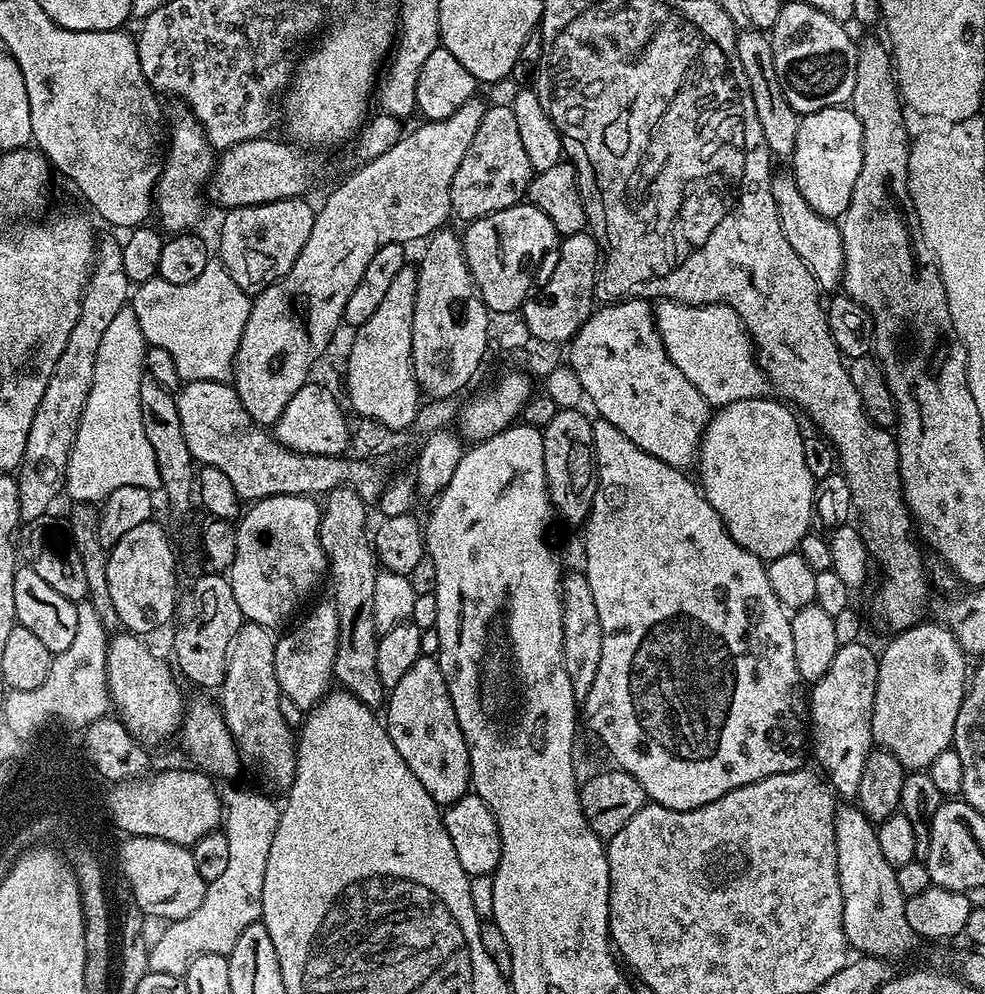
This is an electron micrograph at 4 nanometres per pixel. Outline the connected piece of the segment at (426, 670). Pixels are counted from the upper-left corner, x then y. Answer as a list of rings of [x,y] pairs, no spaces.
[[[435,656],[418,657],[414,666],[410,666],[409,672],[398,681],[398,686],[387,693],[387,708],[386,727],[390,742],[394,742],[394,750],[402,754],[402,762],[410,766],[414,778],[426,786],[426,794],[441,806],[453,804],[458,802],[458,798],[469,795],[472,771],[468,743],[462,734],[462,726],[458,726],[458,714],[439,659]]]

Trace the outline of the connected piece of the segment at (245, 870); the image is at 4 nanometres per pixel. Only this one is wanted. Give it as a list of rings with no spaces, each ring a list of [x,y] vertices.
[[[228,788],[222,792],[222,828],[230,842],[230,863],[219,878],[207,881],[208,893],[202,898],[202,906],[186,918],[173,920],[160,937],[151,941],[148,949],[150,972],[170,974],[183,978],[188,972],[190,962],[202,954],[227,956],[234,950],[238,938],[246,926],[257,923],[262,917],[262,882],[266,878],[266,858],[270,858],[270,846],[274,842],[274,830],[278,830],[281,809],[268,796],[259,796],[248,788]]]

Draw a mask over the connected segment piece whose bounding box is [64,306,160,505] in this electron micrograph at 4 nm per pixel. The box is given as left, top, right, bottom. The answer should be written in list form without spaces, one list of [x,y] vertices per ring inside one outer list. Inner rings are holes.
[[[131,306],[118,310],[118,315],[110,321],[110,327],[102,333],[98,358],[94,362],[94,378],[90,386],[90,394],[86,398],[86,406],[82,410],[80,425],[68,455],[64,492],[69,496],[69,501],[99,505],[107,496],[114,494],[118,486],[142,486],[149,490],[160,488],[160,475],[154,450],[150,450],[146,430],[142,430],[142,410],[138,410],[138,390],[145,351],[146,343],[136,313]]]

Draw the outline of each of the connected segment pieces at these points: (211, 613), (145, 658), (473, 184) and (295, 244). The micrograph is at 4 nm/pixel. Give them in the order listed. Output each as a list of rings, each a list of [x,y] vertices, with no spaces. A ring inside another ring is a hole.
[[[224,574],[207,575],[198,577],[192,588],[192,613],[177,630],[172,648],[176,651],[175,667],[183,679],[185,676],[190,683],[200,688],[216,690],[224,681],[230,642],[234,642],[234,634],[238,634],[245,618],[234,599],[231,579]]]
[[[136,634],[113,635],[108,642],[108,653],[106,654],[106,678],[108,679],[108,690],[111,696],[111,707],[118,713],[118,719],[128,728],[129,732],[140,742],[149,745],[164,740],[176,732],[180,719],[184,716],[184,696],[176,685],[178,676],[175,671],[164,660],[159,660],[146,645],[141,637]]]
[[[507,103],[485,107],[482,126],[478,126],[478,134],[474,134],[454,182],[450,182],[452,216],[471,222],[521,203],[533,175],[528,151],[522,146],[522,134],[518,134],[518,118],[514,118],[511,107]]]
[[[304,198],[279,200],[258,206],[229,208],[223,213],[224,221],[220,224],[218,259],[242,291],[255,294],[266,290],[271,284],[278,283],[290,270],[290,266],[294,266],[298,254],[302,254],[302,246],[306,246],[306,238],[310,238],[310,230],[314,230],[316,214],[313,205],[308,205],[306,201],[307,199]]]

